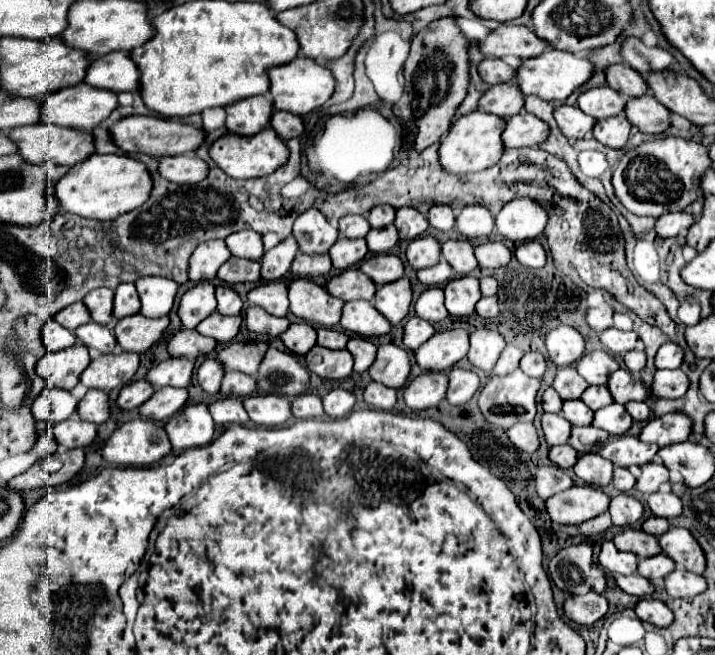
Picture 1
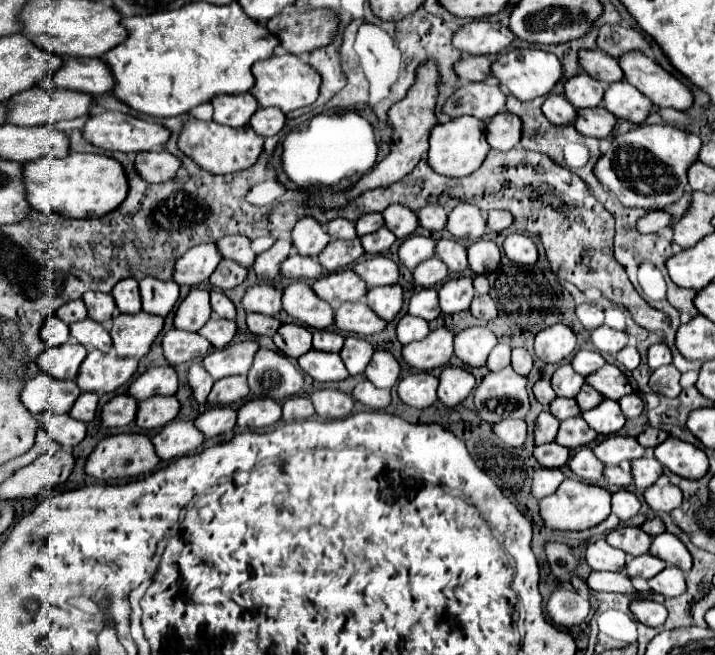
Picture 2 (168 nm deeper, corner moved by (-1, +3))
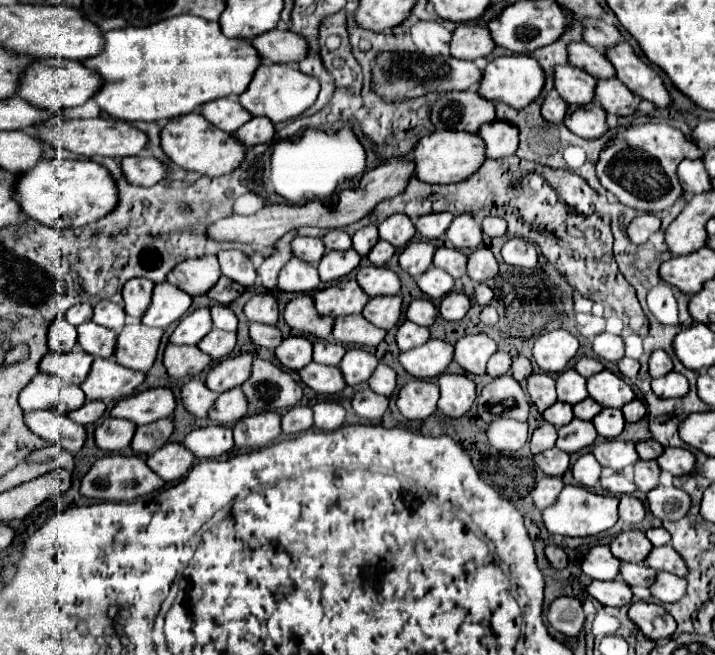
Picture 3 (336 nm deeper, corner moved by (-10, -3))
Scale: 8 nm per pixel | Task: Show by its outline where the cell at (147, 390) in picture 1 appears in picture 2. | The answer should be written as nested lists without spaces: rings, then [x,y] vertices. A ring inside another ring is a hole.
[[[119,394],[101,408],[101,426],[109,430],[127,426],[129,422],[135,420],[135,412],[137,412],[137,402],[127,394]]]

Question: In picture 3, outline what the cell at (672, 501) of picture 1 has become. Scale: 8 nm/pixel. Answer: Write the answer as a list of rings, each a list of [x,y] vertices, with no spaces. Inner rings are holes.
[[[656,486],[648,492],[648,504],[656,518],[660,520],[680,520],[690,510],[690,496],[676,486]]]

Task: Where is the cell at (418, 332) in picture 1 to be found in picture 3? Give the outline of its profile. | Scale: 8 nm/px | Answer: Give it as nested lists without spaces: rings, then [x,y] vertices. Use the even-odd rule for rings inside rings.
[[[406,320],[396,332],[396,344],[398,344],[398,348],[402,352],[418,348],[428,340],[430,340],[430,330],[424,328],[424,326],[418,326],[418,324],[410,322],[410,320]]]

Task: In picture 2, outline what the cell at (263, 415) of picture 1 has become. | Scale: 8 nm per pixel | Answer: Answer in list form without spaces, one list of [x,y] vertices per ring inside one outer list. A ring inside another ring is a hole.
[[[255,398],[237,410],[237,428],[267,428],[281,420],[281,406],[271,398]]]

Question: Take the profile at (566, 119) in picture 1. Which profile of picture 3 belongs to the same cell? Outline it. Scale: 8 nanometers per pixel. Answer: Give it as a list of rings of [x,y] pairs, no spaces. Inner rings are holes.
[[[548,94],[548,96],[544,98],[544,104],[542,104],[542,116],[544,116],[548,122],[562,124],[566,114],[568,114],[568,104],[566,104],[560,96]]]

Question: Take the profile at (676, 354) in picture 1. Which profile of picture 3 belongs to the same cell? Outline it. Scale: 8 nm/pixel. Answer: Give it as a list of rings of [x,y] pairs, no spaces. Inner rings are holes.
[[[656,350],[652,356],[650,356],[650,376],[652,378],[662,378],[666,376],[668,372],[672,372],[674,364],[672,364],[672,358],[664,352],[664,350]]]

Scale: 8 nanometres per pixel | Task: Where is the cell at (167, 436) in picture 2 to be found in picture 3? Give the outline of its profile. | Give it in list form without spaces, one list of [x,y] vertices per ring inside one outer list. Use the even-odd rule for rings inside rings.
[[[168,442],[162,448],[158,448],[154,454],[150,454],[146,462],[164,482],[174,482],[192,468],[196,456],[184,444]]]

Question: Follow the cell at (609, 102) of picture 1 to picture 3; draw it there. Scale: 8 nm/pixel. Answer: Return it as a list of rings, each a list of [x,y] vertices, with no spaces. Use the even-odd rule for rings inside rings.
[[[556,66],[554,84],[568,104],[590,104],[596,96],[596,78],[574,66]]]

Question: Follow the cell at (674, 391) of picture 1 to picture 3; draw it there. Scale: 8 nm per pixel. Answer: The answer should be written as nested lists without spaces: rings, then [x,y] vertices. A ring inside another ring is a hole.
[[[670,372],[664,378],[652,380],[652,390],[660,398],[680,398],[680,396],[688,394],[690,386],[688,386],[686,376],[678,374],[678,372]]]

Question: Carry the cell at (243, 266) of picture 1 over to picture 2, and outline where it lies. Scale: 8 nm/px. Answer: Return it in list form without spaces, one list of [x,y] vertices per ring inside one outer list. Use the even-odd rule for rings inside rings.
[[[221,260],[217,270],[209,276],[209,286],[217,290],[231,290],[239,286],[247,276],[247,270],[231,260]]]

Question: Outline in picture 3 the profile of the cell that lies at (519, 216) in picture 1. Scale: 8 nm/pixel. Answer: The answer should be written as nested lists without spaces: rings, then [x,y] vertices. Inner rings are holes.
[[[488,216],[488,218],[484,218],[482,228],[484,228],[484,232],[486,232],[488,236],[492,236],[492,238],[504,236],[504,234],[506,234],[506,220],[500,218],[500,216]]]

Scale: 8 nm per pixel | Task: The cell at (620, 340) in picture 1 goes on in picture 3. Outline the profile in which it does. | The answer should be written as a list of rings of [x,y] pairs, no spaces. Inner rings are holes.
[[[608,332],[598,334],[592,342],[592,348],[600,358],[604,358],[608,362],[618,362],[624,356],[624,340],[620,336],[614,336]]]

